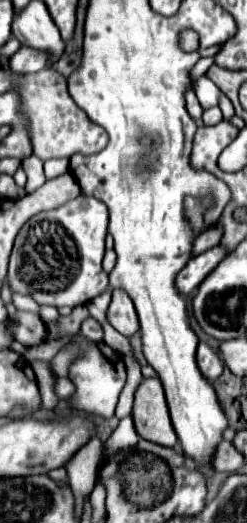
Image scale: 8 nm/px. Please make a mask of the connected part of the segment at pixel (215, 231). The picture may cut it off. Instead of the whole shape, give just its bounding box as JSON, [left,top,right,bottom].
[192,227,222,255]

